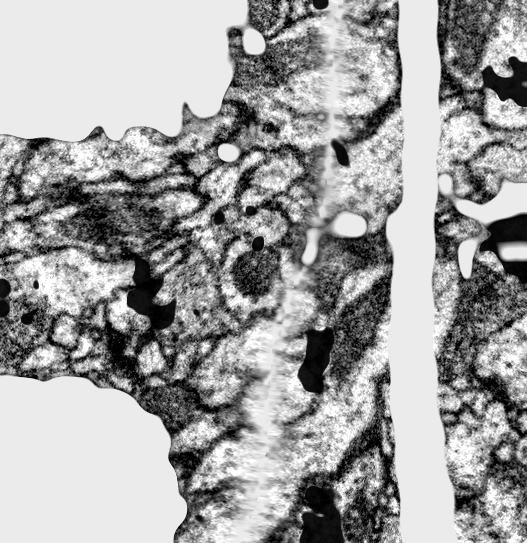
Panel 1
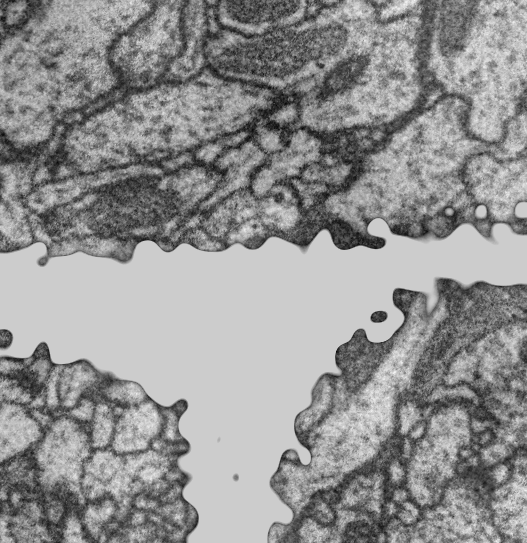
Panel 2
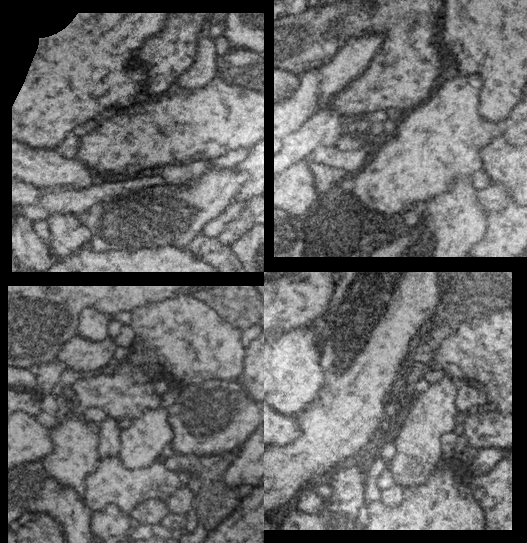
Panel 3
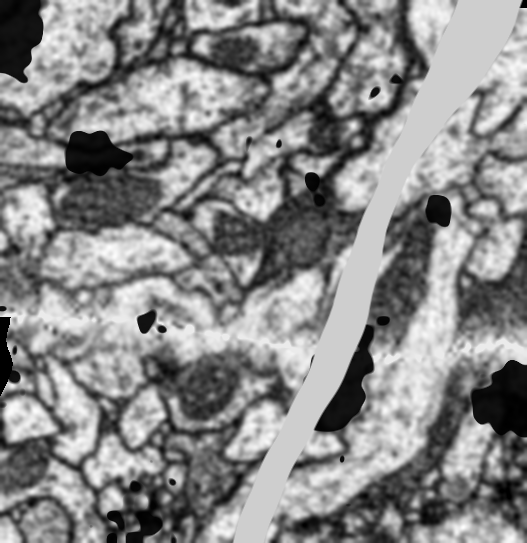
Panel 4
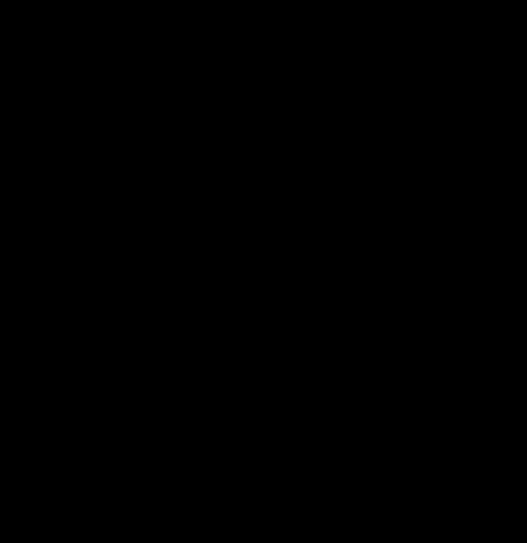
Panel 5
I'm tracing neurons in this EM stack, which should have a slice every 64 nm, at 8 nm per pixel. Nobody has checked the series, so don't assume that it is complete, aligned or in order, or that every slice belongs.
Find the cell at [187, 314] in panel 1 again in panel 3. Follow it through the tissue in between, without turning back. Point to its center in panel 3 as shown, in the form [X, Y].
[235, 299]

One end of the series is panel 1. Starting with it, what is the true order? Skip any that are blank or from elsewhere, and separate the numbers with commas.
1, 2, 3, 4

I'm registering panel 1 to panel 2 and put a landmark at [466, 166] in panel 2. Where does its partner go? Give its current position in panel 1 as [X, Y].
[486, 154]

